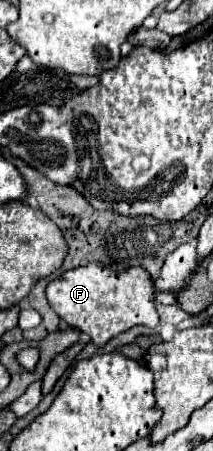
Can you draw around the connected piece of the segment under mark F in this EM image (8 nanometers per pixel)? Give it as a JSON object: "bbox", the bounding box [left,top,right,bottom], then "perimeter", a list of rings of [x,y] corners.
{"bbox":[47,263,159,347],"perimeter":[[[103,263],[81,265],[61,273],[47,285],[47,301],[69,327],[87,333],[97,347],[103,347],[111,337],[135,325],[159,325],[159,315],[153,305],[153,281],[141,267],[111,269]]]}

